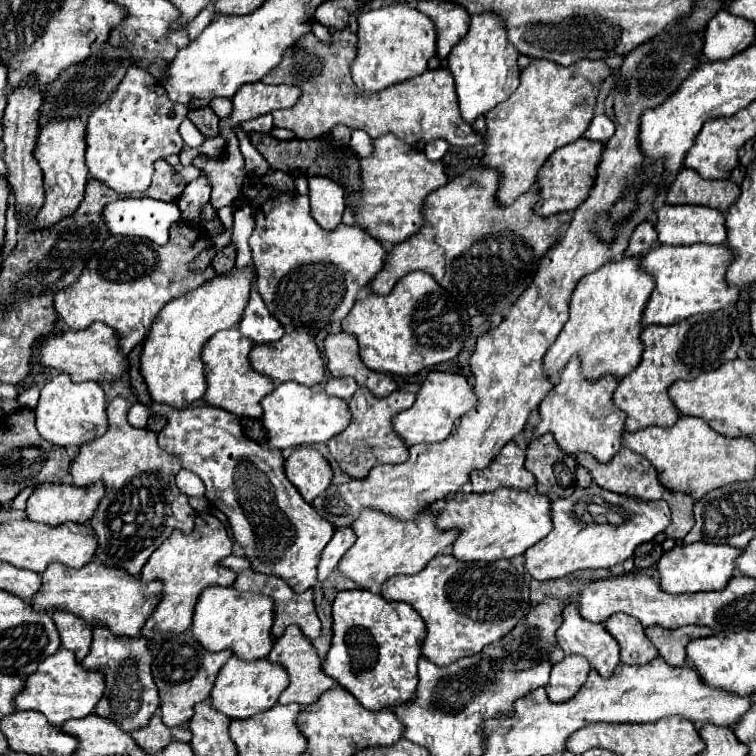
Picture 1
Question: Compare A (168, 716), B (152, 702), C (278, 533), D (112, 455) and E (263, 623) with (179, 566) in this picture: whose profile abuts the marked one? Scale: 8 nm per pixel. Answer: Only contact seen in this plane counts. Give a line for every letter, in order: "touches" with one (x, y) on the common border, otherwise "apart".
A: touches (172, 636)
B: touches (147, 640)
C: touches (229, 531)
D: touches (167, 538)
E: touches (199, 596)

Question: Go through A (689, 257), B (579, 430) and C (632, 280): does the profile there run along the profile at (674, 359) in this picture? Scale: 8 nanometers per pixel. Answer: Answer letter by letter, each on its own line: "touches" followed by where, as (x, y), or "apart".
A: touches (685, 318)
B: touches (617, 406)
C: touches (640, 355)

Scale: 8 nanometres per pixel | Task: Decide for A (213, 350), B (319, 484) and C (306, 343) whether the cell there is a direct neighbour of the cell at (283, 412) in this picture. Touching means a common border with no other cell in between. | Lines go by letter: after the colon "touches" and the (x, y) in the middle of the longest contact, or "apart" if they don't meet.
A: touches (261, 400)
B: touches (302, 445)
C: touches (297, 383)

